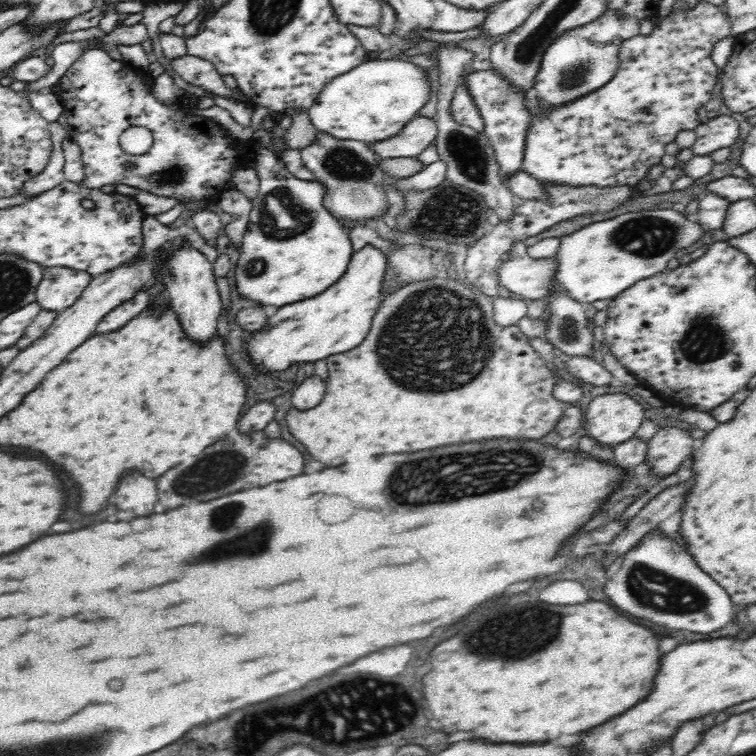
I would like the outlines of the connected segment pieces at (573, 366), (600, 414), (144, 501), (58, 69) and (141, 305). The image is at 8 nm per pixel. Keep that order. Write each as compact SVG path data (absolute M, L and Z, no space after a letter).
M591 356L570 357L566 362L566 374L570 374L576 382L585 382L596 387L615 383L609 370L594 361Z
M625 394L598 396L588 404L583 422L584 426L579 433L592 437L603 448L614 448L634 438L645 420L644 413L644 407L636 402L634 398L630 398Z
M132 472L120 480L114 496L114 504L120 510L132 510L136 516L150 516L158 500L156 482L138 472Z
M79 40L55 45L51 52L51 57L54 59L53 67L42 78L31 82L24 91L28 93L36 90L46 91L51 85L58 84L67 68L74 64L88 49L96 49L96 45L88 45L88 41Z
M140 290L136 292L136 296L132 296L130 300L124 300L120 306L113 308L104 318L97 324L95 332L97 334L104 332L114 332L128 324L135 316L144 311L149 306L149 295Z

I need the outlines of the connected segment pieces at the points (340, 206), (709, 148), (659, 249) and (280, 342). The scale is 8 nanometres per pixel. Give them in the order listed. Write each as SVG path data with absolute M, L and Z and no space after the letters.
M316 132L316 140L300 150L304 166L312 172L315 180L325 186L323 204L332 216L350 226L365 220L378 218L387 212L384 192L385 173L380 169L379 157L360 140L342 140L325 132Z
M720 115L700 123L694 130L696 140L692 152L696 156L710 155L720 148L731 147L739 135L739 123L728 115Z
M670 205L660 210L630 211L586 226L580 224L574 231L560 237L559 249L555 255L556 280L578 302L591 304L604 298L611 300L640 279L660 274L678 250L694 244L704 233L695 216L674 211Z
M368 245L352 255L347 271L334 283L319 295L285 304L284 308L274 310L268 319L268 326L251 334L246 341L249 357L254 369L258 372L280 372L297 363L314 363L316 360L328 358L329 355L348 352L356 348L367 337L372 326L373 316L383 301L383 280L387 269L387 258L385 254L375 246Z

